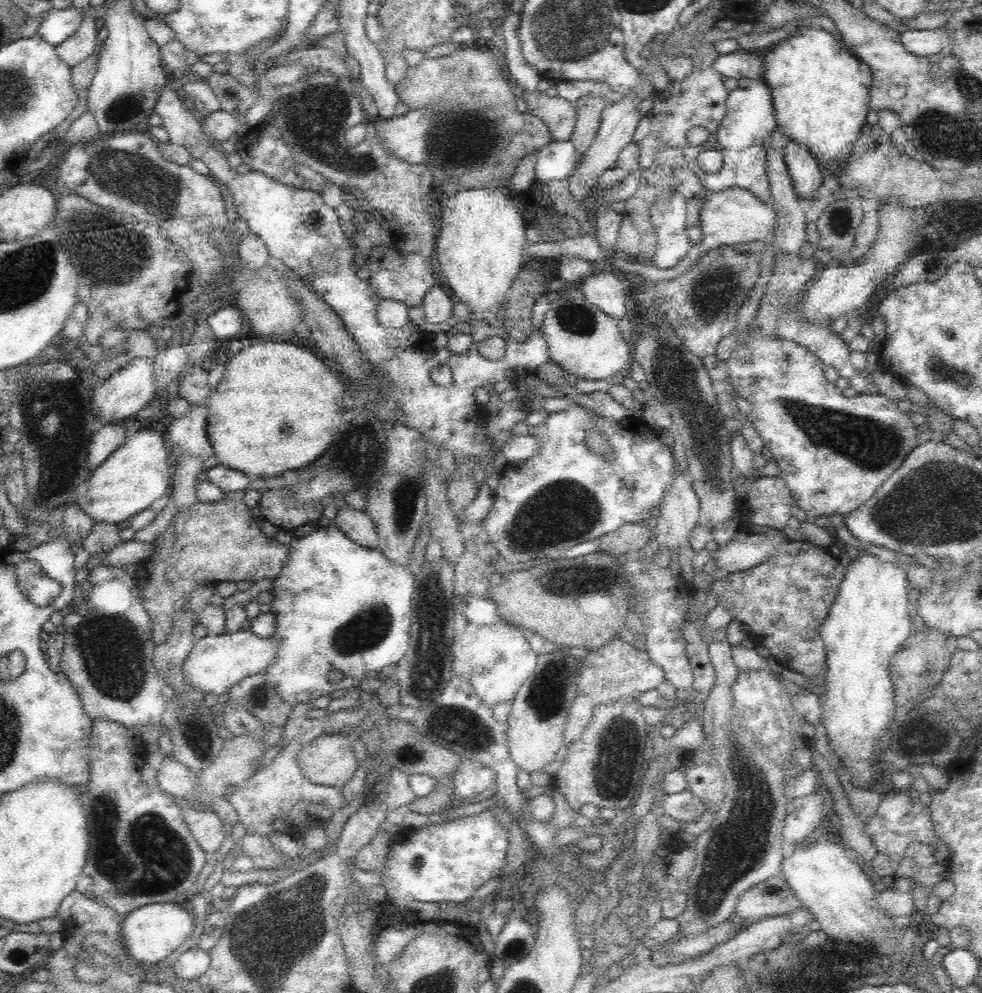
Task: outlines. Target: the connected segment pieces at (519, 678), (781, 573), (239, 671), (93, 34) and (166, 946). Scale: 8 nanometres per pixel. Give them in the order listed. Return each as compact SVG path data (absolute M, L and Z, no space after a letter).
M496 622L490 626L468 624L466 632L456 636L452 644L453 674L472 682L478 700L492 708L494 704L512 702L537 664L538 654L532 651L530 643L524 638L524 630L510 623Z
M786 540L774 554L770 554L764 562L756 564L754 568L749 568L743 573L717 574L710 590L713 590L719 604L730 608L732 619L738 619L746 625L752 636L762 638L761 644L770 650L771 656L782 667L804 674L806 678L824 678L826 649L821 637L821 626L839 594L845 567L845 561L830 555L824 546L806 540Z
M240 629L232 634L206 633L194 646L186 660L181 664L182 675L188 686L200 689L204 694L216 694L224 700L234 685L254 674L261 673L276 656L278 643L270 638L260 638L252 631Z
M84 17L78 30L57 47L58 57L73 67L94 55L100 26L97 20Z
M185 901L150 903L125 914L120 943L133 963L140 966L146 966L146 962L157 964L170 956L184 941L189 940L196 925L194 915L189 911Z

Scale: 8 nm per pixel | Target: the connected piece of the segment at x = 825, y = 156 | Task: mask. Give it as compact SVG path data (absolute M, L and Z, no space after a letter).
M797 29L787 39L775 45L776 48L765 57L765 69L761 80L770 87L777 127L791 140L782 150L785 152L794 190L800 199L816 200L814 196L823 182L818 160L824 166L826 176L836 176L839 168L852 156L855 140L861 128L867 124L866 118L871 112L871 70L841 42L839 37L824 29Z

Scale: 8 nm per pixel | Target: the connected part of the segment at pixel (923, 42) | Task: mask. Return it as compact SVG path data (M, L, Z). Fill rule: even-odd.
M901 28L901 44L914 57L926 57L934 60L941 54L949 40L946 28L936 30L912 30Z

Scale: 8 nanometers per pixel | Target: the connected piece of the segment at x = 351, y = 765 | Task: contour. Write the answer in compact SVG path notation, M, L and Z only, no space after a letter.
M323 733L298 752L304 777L317 785L343 787L359 767L352 741L342 733Z

